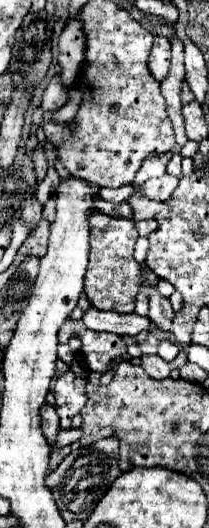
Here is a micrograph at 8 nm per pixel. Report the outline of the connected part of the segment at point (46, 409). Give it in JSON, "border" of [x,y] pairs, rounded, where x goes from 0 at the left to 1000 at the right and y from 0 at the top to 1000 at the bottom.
{"border":[[[215,765],[215,769],[196,773],[196,792],[206,792],[206,822],[215,822],[215,830],[234,833],[234,841],[254,845],[273,822],[292,818],[282,788],[273,788],[273,780],[263,780],[263,773],[254,773],[244,765]]]}

